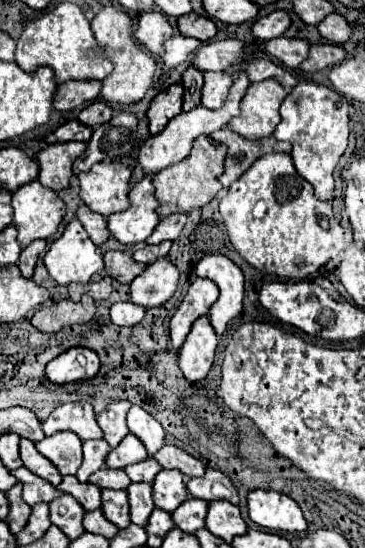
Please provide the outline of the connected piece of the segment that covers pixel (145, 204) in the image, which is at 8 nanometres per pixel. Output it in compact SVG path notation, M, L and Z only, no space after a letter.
M146 175L132 187L130 207L108 217L108 229L112 237L124 245L146 241L160 221L156 215L156 207L158 201L154 197L154 185L150 175Z

